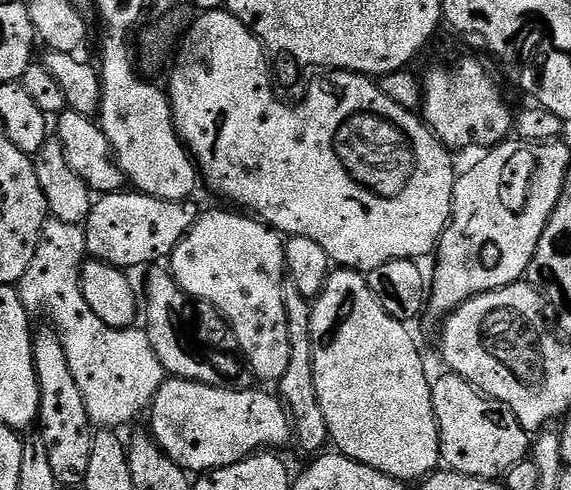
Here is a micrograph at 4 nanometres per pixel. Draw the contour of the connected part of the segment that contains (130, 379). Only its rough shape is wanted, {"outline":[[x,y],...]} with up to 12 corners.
{"outline":[[48,220],[17,289],[47,313],[92,427],[133,421],[165,371],[79,283],[83,226]]}

